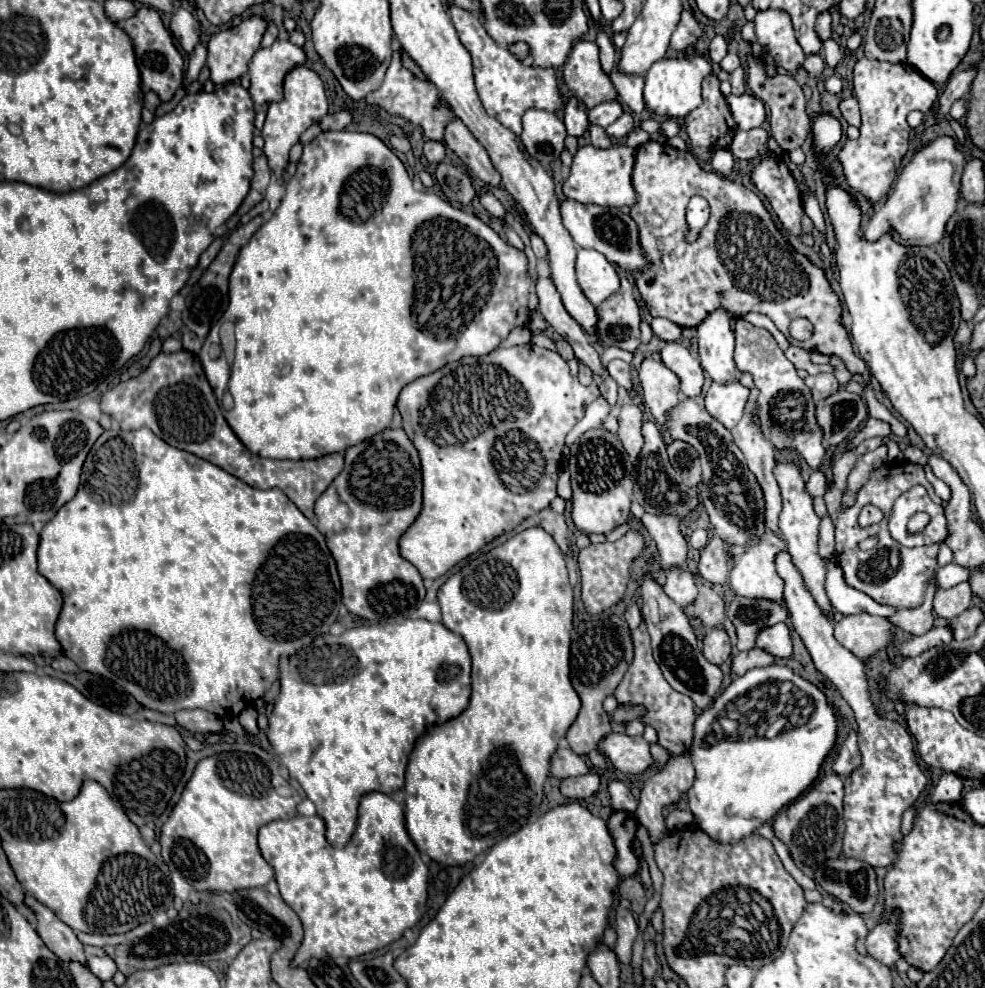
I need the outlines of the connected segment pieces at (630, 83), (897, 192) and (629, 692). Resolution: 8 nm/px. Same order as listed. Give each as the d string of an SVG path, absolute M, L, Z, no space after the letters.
M615 67L615 71L611 73L611 81L619 93L619 101L623 101L631 111L639 113L645 109L645 101L643 101L643 77L635 77L635 75L621 75Z
M939 137L919 153L915 153L909 165L901 171L885 205L871 217L867 229L863 231L865 241L877 241L885 233L889 233L897 241L911 247L937 245L943 239L947 219L955 213L957 207L963 165L963 151L955 147L955 141L951 137Z
M641 623L633 633L633 663L629 665L621 685L615 689L615 697L619 703L631 703L631 705L643 705L647 707L647 715L643 717L643 723L655 727L659 735L659 743L671 753L681 755L689 753L691 741L693 741L693 723L695 723L695 705L687 695L677 693L661 675L659 665L653 661L651 655L651 643L645 623Z

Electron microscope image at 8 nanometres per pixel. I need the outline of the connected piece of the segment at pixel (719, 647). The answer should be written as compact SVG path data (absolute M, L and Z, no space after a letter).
M713 627L705 633L705 637L703 637L703 655L715 665L721 665L729 659L731 641L729 641L729 635L725 633L725 629Z

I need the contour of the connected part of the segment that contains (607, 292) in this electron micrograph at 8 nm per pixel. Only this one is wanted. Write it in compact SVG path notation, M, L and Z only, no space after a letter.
M593 249L577 251L575 269L579 287L593 305L603 303L619 289L619 275L615 265L611 265L601 253Z

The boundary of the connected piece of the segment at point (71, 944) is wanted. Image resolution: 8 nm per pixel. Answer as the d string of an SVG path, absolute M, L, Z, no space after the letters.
M27 895L27 905L35 911L35 921L37 921L37 933L41 935L43 943L61 959L61 961L77 961L81 965L87 963L85 953L83 953L83 945L81 941L75 937L73 929L69 925L65 925L61 919L57 919L57 915L47 909L45 905L41 905L37 899Z

